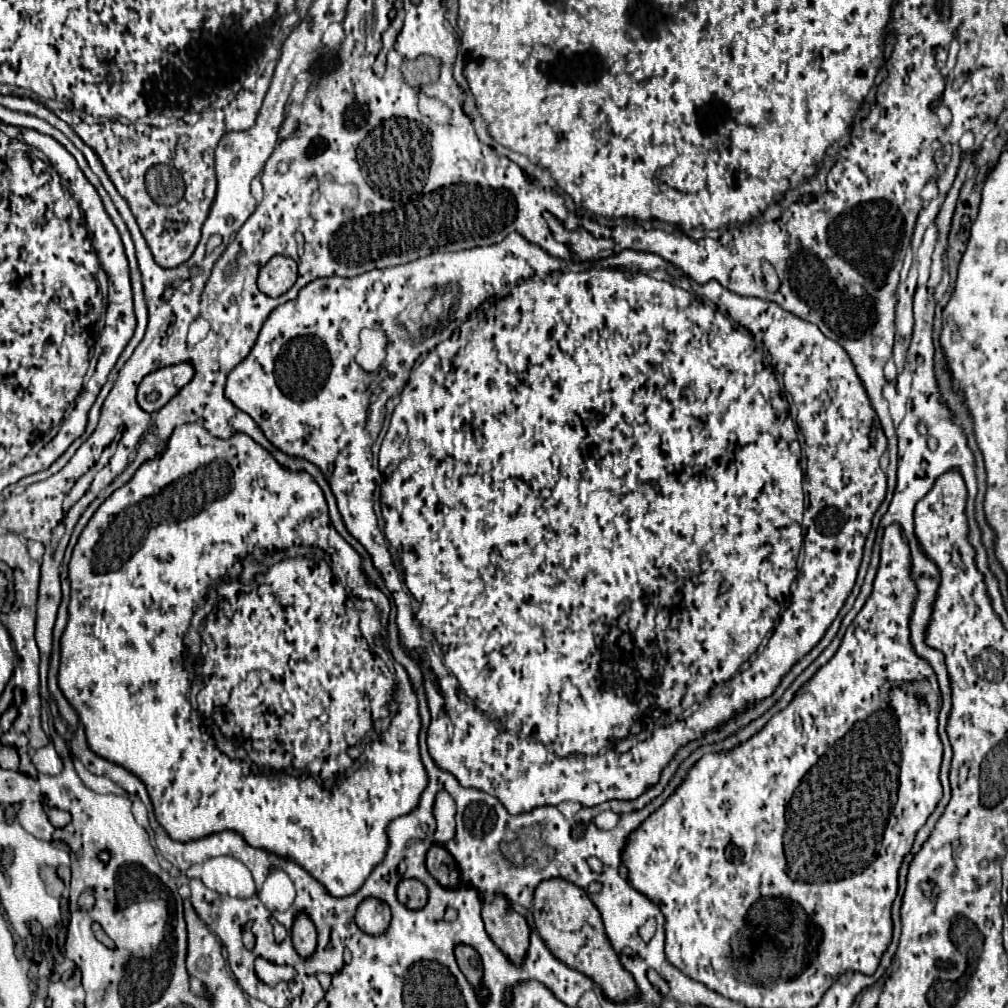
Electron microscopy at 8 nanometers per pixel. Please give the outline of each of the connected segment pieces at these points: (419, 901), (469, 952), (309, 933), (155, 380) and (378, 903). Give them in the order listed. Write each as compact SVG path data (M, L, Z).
M402 878L398 884L398 900L408 906L410 910L420 910L428 902L428 890L420 880L406 880Z
M458 944L454 950L454 956L456 956L456 962L458 962L460 970L464 972L464 976L476 986L482 976L482 962L478 958L478 952L472 946Z
M300 912L294 920L294 926L292 926L292 942L294 942L294 948L300 956L310 956L316 948L316 928L312 924L312 920L308 918L308 914Z
M180 362L174 366L158 368L142 380L138 386L138 404L146 412L160 410L168 400L172 400L190 380L194 378L194 366L190 362Z
M366 898L356 910L356 924L366 934L382 934L390 924L390 908L378 898Z

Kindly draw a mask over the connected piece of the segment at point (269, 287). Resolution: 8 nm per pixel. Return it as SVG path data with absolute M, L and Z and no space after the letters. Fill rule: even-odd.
M274 256L260 268L258 288L260 292L278 298L288 292L296 282L296 262L288 256Z

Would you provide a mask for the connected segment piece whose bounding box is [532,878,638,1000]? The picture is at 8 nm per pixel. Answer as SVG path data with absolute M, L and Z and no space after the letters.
M550 878L544 880L536 886L534 890L534 900L532 900L532 916L534 916L534 926L550 952L566 962L570 968L576 968L590 976L606 994L610 1000L626 1000L638 994L638 988L632 980L632 976L622 968L616 952L612 950L598 908L592 904L588 894L564 880L564 878Z

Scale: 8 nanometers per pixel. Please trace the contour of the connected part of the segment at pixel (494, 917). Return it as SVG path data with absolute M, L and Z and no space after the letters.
M496 894L492 902L484 902L482 906L482 920L486 926L488 936L492 942L516 964L522 962L526 948L528 948L528 936L530 928L520 914L506 914L508 900L502 894Z

